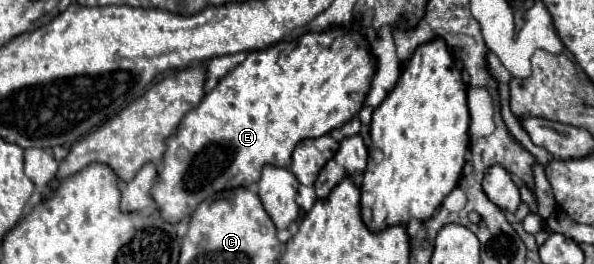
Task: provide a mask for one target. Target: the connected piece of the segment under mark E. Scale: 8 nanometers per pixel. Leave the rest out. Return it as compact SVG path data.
M343 28L311 32L297 40L279 42L261 52L247 54L245 62L231 70L209 94L205 94L199 106L185 114L177 132L165 140L159 182L151 188L151 198L161 218L169 224L177 224L191 218L199 202L205 198L211 198L221 190L259 182L263 166L271 164L287 168L299 142L329 134L357 116L369 92L373 72L375 62L367 38L361 38L357 32L345 32Z

